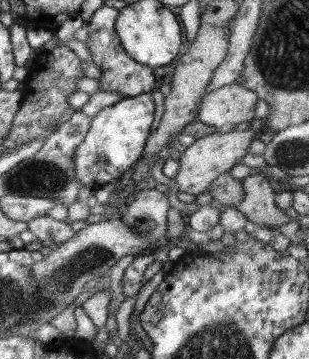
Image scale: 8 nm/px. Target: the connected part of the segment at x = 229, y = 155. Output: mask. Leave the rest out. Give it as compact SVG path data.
M249 127L245 130L219 130L214 133L196 138L196 141L181 153L180 169L174 177L179 191L198 195L204 193L222 173L229 172L249 152L251 140L255 137L254 131Z

